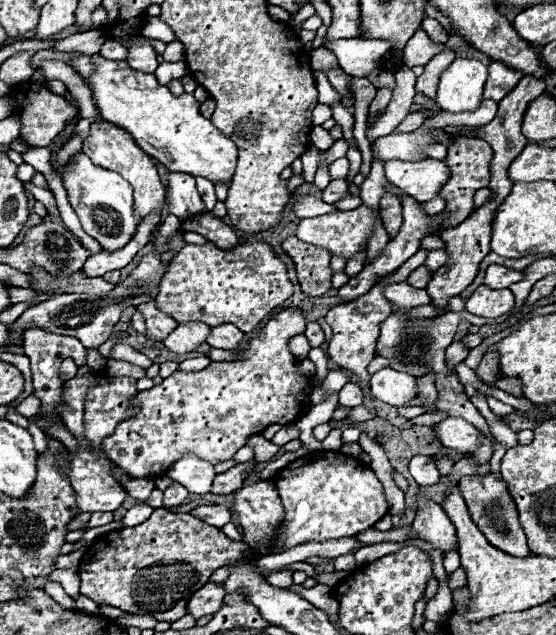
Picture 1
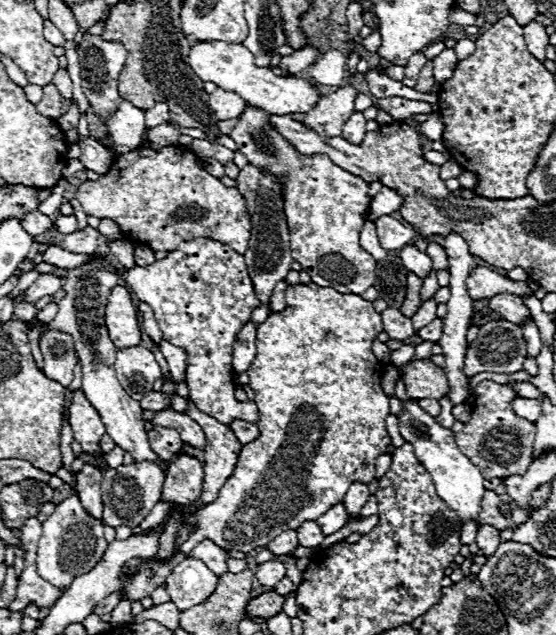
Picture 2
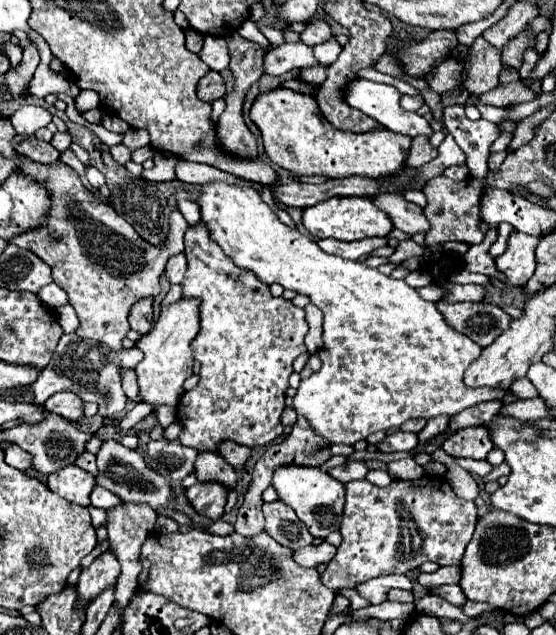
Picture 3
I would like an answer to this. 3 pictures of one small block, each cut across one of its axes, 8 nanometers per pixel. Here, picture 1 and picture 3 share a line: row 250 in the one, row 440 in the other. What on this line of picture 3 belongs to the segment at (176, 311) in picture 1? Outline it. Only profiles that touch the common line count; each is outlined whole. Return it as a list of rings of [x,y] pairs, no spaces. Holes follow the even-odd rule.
[[[204,224],[188,228],[184,244],[188,270],[182,294],[202,300],[200,334],[192,344],[194,360],[200,362],[200,380],[198,386],[182,394],[176,406],[176,418],[182,424],[178,440],[198,452],[216,452],[226,440],[248,448],[268,446],[284,432],[280,416],[288,376],[292,362],[306,352],[306,314],[290,300],[274,298],[252,272],[236,268],[220,252],[220,246],[208,240]]]

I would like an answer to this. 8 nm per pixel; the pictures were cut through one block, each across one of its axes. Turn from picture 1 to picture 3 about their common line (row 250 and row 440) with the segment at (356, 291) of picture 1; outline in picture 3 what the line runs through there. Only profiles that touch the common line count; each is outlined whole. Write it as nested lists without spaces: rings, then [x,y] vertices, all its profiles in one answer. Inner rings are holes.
[[[400,430],[400,432],[388,434],[376,448],[378,448],[378,452],[404,452],[404,450],[416,448],[416,444],[418,444],[416,434]]]

